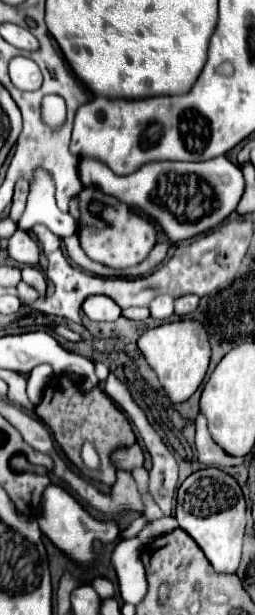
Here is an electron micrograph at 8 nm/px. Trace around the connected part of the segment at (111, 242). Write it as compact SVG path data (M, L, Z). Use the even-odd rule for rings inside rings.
M83 189L81 195L83 197L79 197L79 203L81 203L83 229L79 231L79 239L81 239L83 251L93 261L99 261L99 263L115 267L115 269L125 269L125 267L133 267L133 265L141 263L147 257L147 253L153 249L155 239L157 239L153 221L139 213L133 213L123 203L115 203L111 197L105 197L97 189ZM85 203L91 213L89 219L83 219Z

